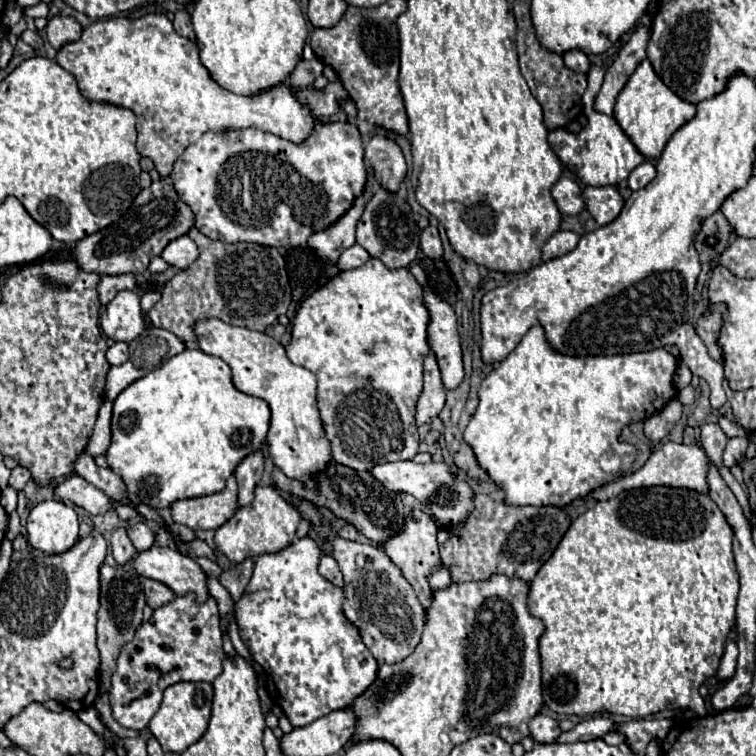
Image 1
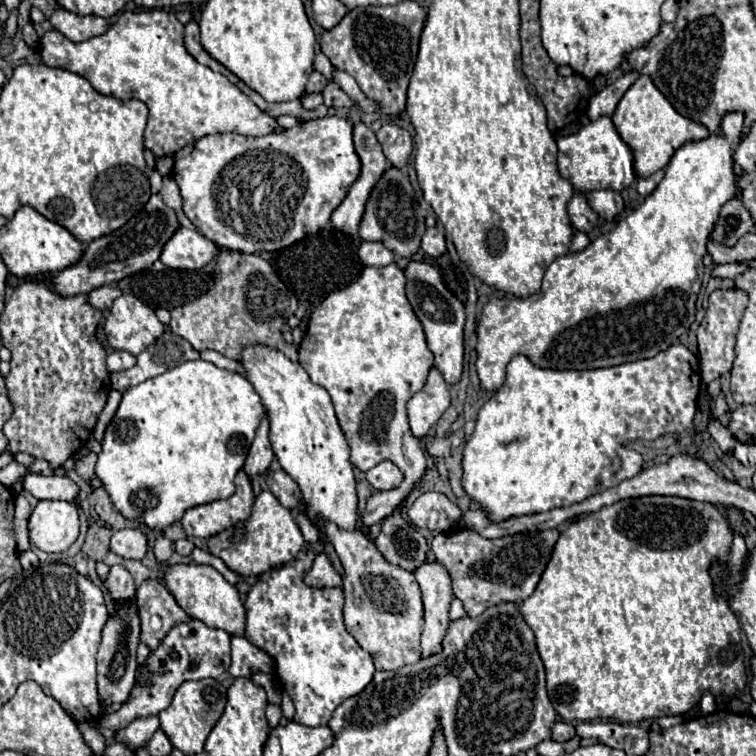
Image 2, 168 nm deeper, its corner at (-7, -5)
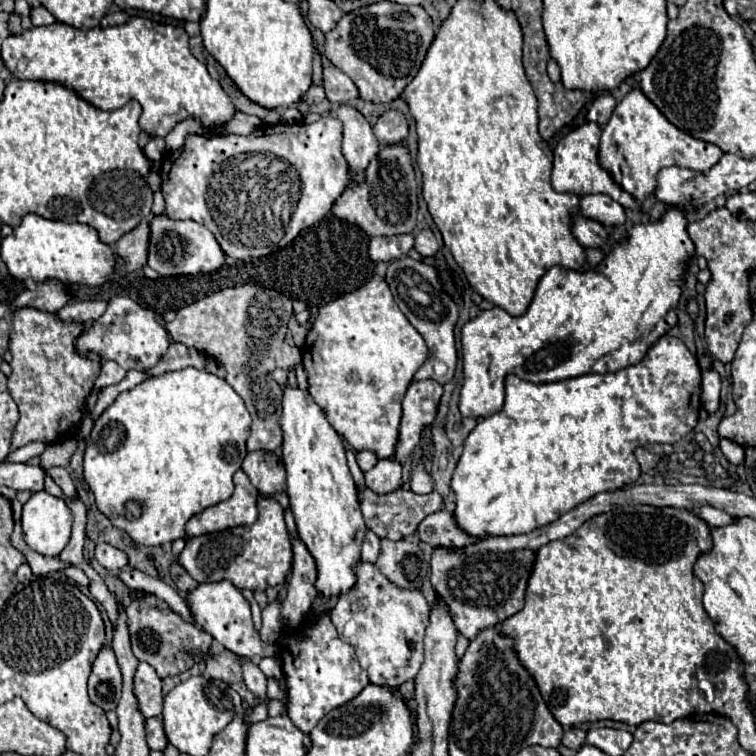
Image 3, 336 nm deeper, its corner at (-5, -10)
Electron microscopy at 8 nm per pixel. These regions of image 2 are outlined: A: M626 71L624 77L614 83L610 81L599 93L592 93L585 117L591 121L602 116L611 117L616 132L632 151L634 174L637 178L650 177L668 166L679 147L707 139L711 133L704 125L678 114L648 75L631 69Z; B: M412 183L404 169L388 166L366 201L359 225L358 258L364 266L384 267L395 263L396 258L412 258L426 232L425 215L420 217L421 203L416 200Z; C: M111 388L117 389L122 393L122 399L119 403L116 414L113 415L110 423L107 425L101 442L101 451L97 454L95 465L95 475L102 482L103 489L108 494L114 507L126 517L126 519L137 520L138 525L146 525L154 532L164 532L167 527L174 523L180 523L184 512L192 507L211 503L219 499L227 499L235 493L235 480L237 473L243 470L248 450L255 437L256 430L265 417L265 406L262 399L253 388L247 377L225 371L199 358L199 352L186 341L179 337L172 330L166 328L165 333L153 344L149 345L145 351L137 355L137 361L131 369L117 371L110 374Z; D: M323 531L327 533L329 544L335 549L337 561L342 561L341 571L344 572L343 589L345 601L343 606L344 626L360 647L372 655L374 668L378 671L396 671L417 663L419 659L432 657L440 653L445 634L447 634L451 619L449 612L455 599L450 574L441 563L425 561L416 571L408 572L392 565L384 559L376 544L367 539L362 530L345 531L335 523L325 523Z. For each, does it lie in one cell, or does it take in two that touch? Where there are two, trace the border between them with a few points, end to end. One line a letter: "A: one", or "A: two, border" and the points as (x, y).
A: two, border (639, 74), (625, 90), (611, 116)
B: two, border (360, 241), (377, 240), (397, 256)
C: two, border (199, 358), (186, 360), (155, 376), (146, 378), (142, 382), (130, 386), (123, 394)
D: two, border (413, 572), (420, 590), (423, 606), (424, 624), (420, 634), (421, 658)

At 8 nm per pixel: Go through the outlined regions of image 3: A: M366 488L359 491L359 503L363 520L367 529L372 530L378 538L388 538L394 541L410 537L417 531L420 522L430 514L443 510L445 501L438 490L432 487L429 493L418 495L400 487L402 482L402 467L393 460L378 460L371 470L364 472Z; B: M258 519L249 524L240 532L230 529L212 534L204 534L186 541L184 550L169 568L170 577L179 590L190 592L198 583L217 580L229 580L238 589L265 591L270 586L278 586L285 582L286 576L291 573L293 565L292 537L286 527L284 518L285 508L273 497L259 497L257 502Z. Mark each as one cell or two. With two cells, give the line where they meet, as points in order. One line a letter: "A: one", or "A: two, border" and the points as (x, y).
A: two, border (366, 487), (381, 494), (401, 487)
B: two, border (176, 561), (186, 572), (198, 582)

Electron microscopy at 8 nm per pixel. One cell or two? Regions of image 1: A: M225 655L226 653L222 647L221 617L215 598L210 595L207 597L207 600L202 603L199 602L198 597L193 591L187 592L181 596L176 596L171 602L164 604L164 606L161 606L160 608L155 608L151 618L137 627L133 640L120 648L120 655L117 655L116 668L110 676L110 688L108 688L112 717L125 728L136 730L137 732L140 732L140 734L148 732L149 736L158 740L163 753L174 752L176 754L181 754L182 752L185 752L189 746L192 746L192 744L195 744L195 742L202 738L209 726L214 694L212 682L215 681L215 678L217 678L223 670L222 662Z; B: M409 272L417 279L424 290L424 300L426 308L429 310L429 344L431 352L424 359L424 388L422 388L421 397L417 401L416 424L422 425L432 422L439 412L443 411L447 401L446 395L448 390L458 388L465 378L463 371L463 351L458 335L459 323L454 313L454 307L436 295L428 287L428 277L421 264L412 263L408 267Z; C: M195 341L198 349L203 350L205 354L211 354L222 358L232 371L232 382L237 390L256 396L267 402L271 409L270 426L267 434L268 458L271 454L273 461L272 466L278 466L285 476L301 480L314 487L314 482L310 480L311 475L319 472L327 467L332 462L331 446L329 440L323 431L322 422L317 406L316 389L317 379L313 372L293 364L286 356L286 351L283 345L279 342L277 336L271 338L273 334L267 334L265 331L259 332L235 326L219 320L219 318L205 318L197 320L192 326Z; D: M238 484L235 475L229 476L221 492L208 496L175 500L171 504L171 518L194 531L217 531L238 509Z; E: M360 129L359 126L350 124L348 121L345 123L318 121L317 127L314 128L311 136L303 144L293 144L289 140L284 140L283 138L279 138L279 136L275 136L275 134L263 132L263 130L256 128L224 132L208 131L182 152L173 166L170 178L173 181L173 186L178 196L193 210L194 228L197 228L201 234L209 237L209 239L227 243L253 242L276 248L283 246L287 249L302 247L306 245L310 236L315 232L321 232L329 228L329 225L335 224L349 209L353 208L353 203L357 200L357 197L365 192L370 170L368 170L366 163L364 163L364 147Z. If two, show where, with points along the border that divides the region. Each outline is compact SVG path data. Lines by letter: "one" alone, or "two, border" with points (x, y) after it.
A: two, border (211, 683), (177, 681), (169, 685), (162, 692), (158, 708), (148, 721), (147, 731)
B: two, border (431, 351), (436, 358), (441, 381), (446, 391)
C: one
D: one
E: one

